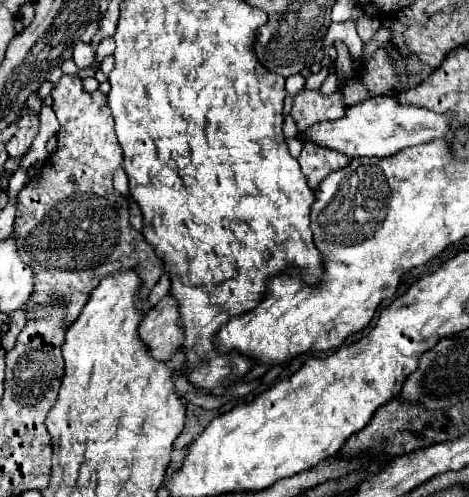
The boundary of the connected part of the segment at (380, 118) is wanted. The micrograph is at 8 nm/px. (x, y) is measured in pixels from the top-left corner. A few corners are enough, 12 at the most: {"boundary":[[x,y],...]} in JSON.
{"boundary":[[370,97],[300,141],[352,159],[452,133],[452,113]]}

